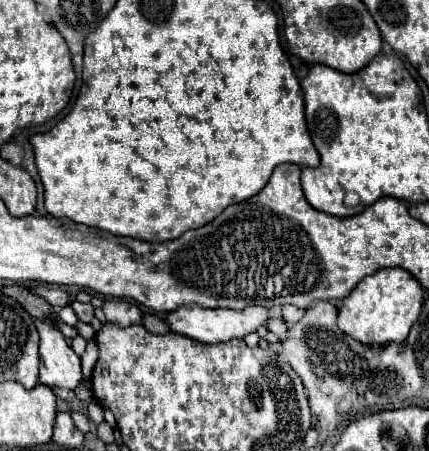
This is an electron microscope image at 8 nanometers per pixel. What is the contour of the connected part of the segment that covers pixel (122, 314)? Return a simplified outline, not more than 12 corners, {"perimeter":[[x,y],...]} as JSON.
{"perimeter":[[110,299],[102,307],[106,321],[120,327],[140,325],[142,311],[128,301]]}

